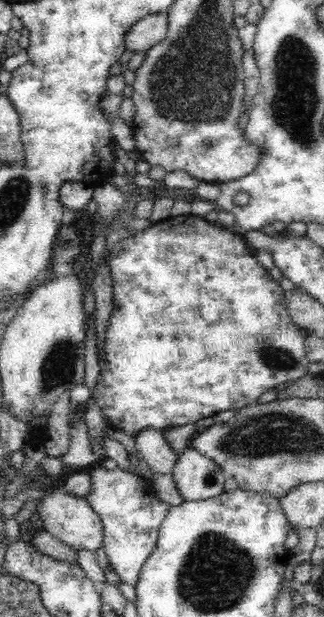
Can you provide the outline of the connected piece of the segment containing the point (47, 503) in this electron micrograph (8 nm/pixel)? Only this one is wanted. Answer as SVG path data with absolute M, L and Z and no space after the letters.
M61 489L50 490L40 497L37 513L38 519L42 521L44 531L50 533L73 547L75 550L90 550L95 552L103 546L103 521L83 498L63 492Z

